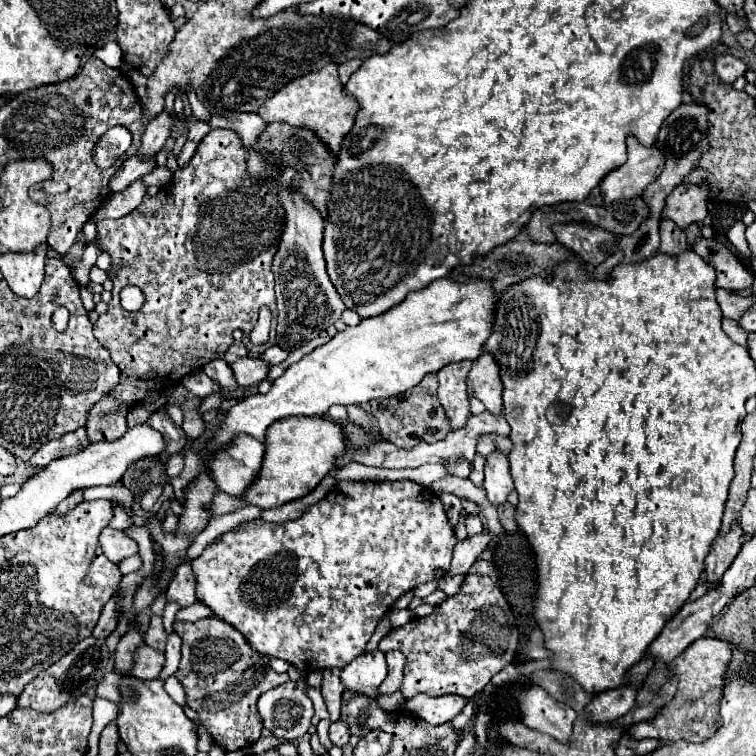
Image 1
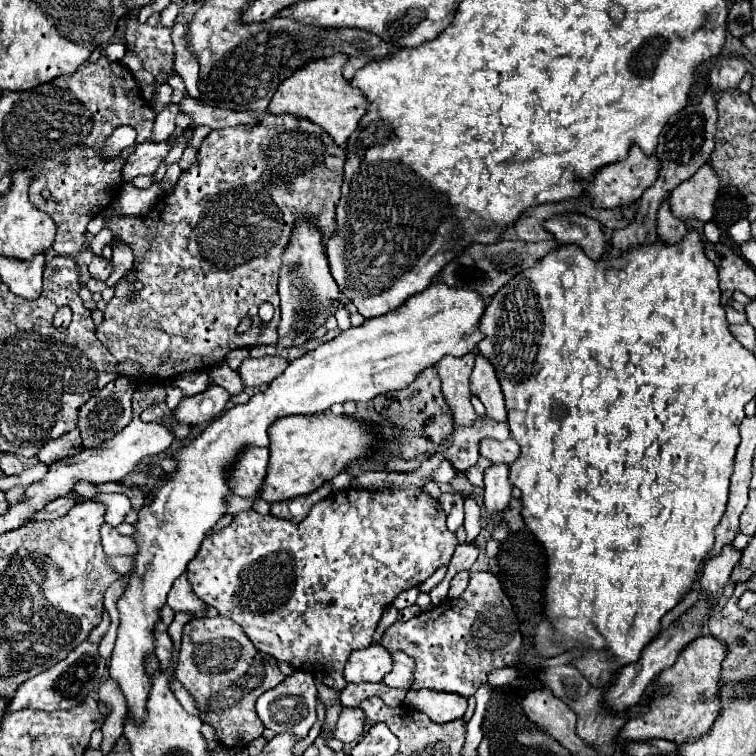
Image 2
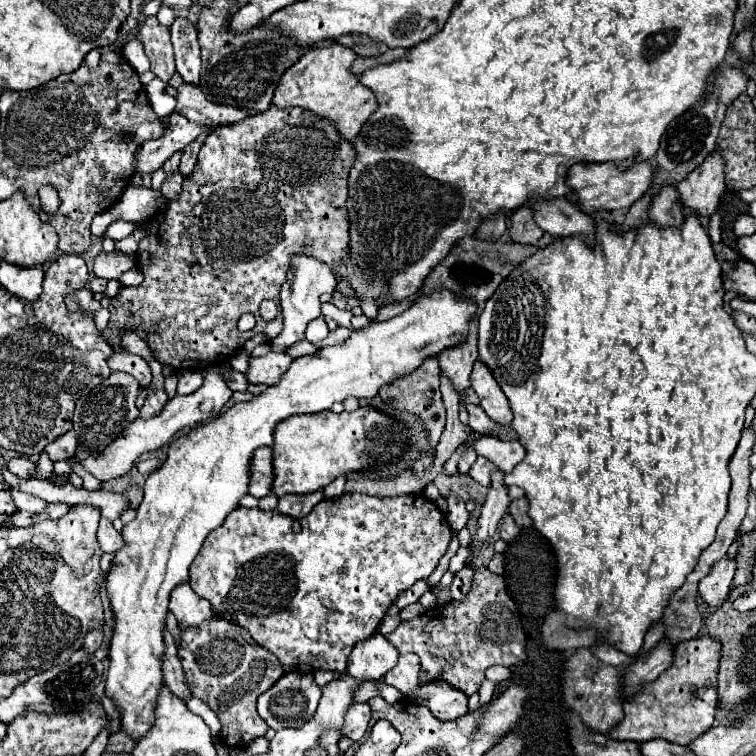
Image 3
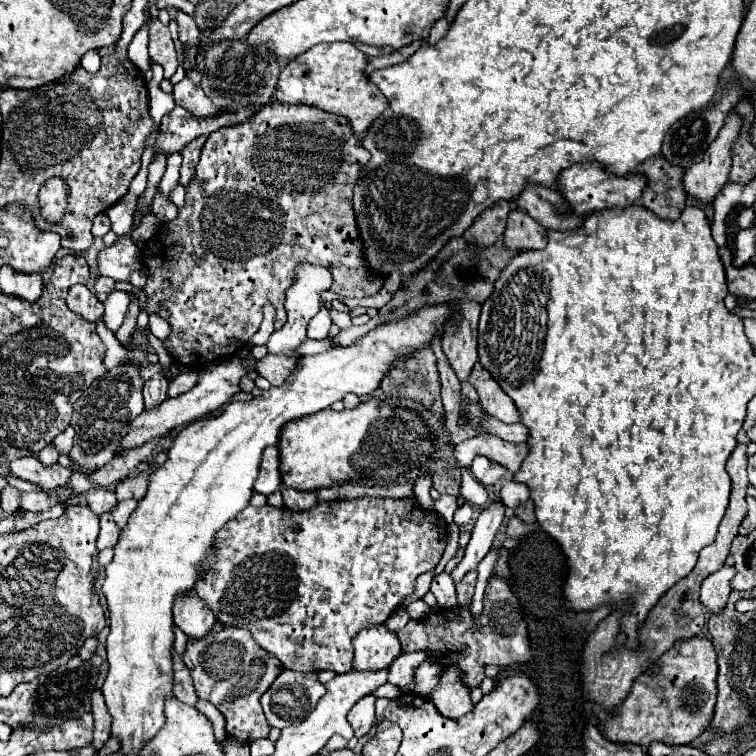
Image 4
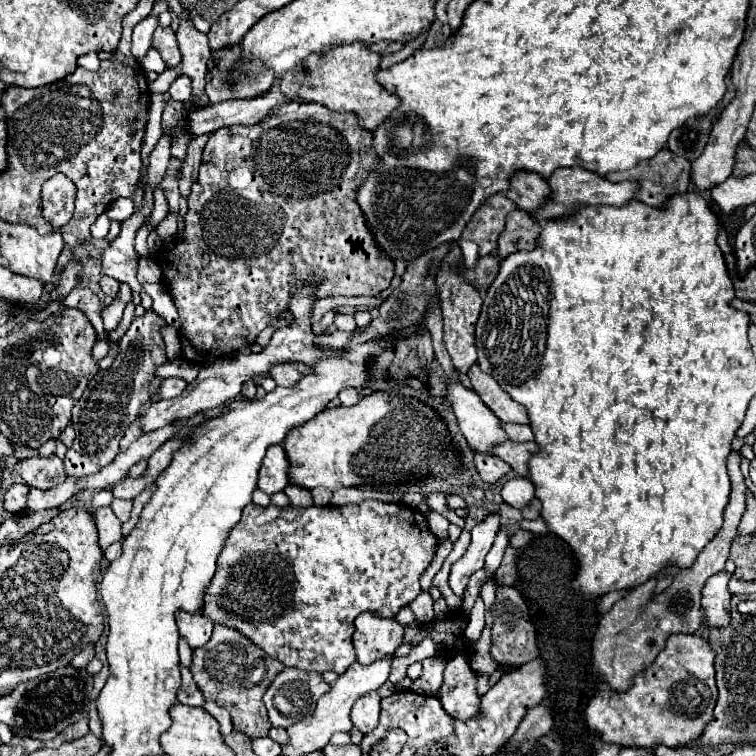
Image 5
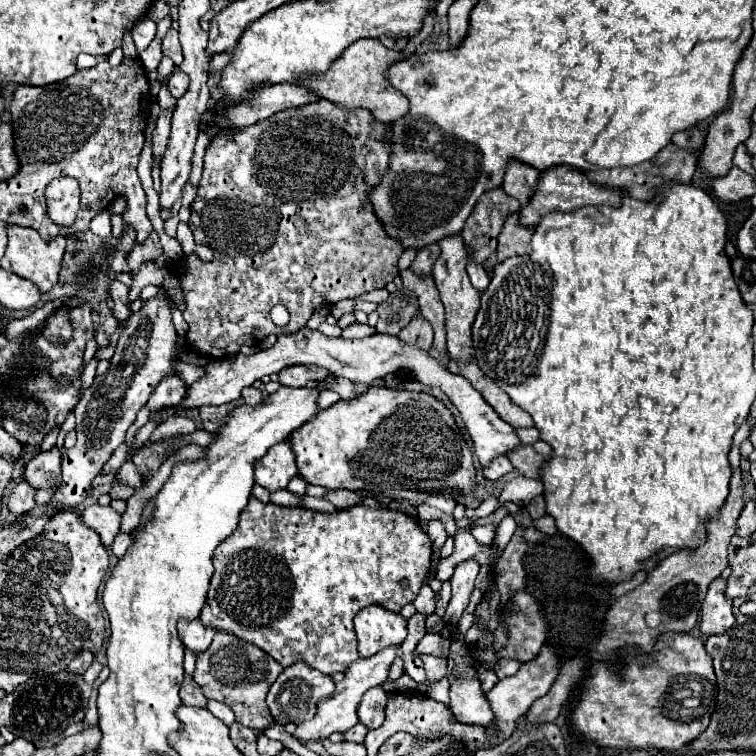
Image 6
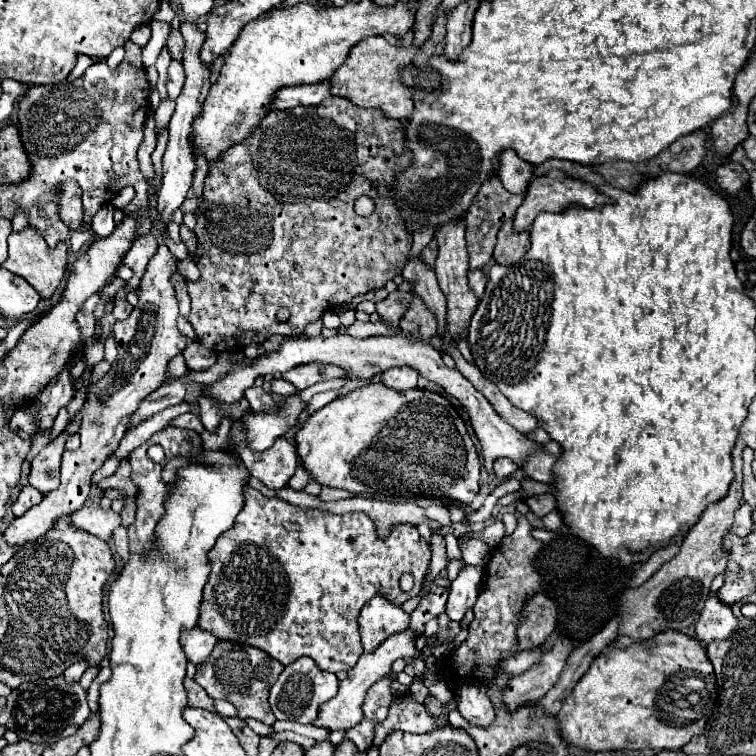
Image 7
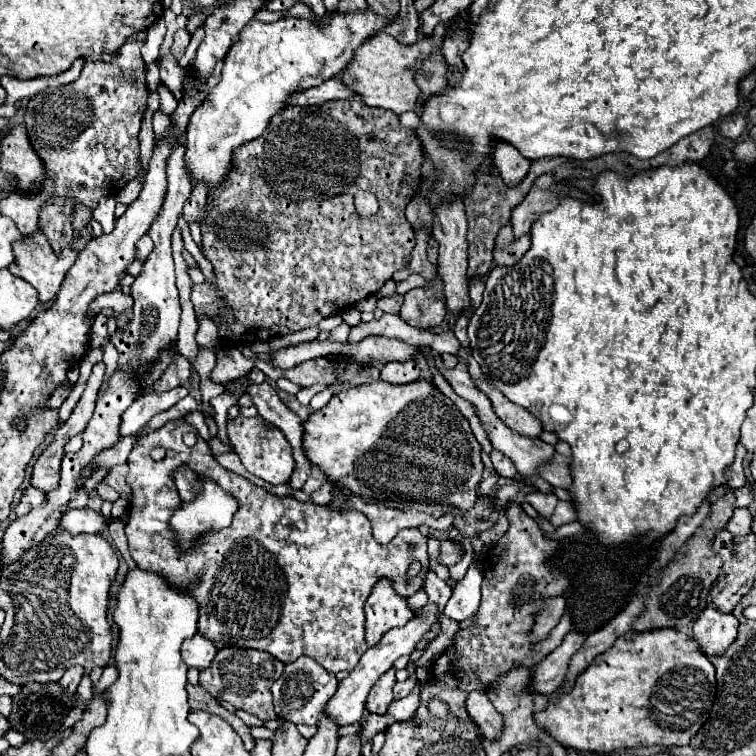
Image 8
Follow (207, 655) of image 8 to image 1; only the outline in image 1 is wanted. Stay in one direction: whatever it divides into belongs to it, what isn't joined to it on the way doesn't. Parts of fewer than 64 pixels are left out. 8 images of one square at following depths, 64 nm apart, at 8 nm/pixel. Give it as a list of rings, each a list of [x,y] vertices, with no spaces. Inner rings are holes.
[[[190,564],[180,566],[180,572],[176,572],[176,580],[172,580],[172,584],[168,586],[166,600],[176,602],[182,608],[192,606],[192,604],[198,602],[198,598],[194,594],[194,576],[192,576]]]

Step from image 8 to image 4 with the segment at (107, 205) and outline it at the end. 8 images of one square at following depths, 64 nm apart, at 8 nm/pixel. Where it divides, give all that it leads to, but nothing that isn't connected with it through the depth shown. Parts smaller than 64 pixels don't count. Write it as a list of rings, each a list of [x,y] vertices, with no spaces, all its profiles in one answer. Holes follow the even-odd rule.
[[[98,214],[98,216],[94,218],[94,224],[92,224],[92,236],[104,238],[108,230],[110,230],[110,220],[108,220],[108,216],[106,216],[106,214]]]

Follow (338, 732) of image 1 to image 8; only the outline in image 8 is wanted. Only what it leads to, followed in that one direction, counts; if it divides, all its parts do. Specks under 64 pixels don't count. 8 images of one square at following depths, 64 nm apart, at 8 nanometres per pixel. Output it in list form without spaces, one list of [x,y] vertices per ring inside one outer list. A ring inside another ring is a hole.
[[[390,668],[386,674],[378,678],[378,682],[372,686],[366,708],[376,714],[384,714],[392,702],[392,686],[396,684],[396,668]]]

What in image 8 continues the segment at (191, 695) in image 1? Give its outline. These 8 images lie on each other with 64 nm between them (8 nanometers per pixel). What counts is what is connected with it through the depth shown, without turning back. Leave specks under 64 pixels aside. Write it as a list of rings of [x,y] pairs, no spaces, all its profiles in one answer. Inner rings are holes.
[[[222,648],[212,662],[212,668],[200,672],[200,684],[214,696],[216,700],[226,700],[236,708],[242,708],[260,720],[278,718],[272,704],[270,686],[280,678],[284,670],[284,662],[274,658],[262,650],[244,650],[244,648]]]

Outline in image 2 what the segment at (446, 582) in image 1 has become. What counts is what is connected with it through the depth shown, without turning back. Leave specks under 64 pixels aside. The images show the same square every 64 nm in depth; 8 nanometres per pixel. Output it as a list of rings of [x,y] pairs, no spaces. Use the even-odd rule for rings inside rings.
[[[466,570],[458,572],[452,582],[450,582],[450,592],[448,592],[448,598],[460,598],[460,594],[466,590],[468,586],[468,580],[470,580],[470,574]]]

